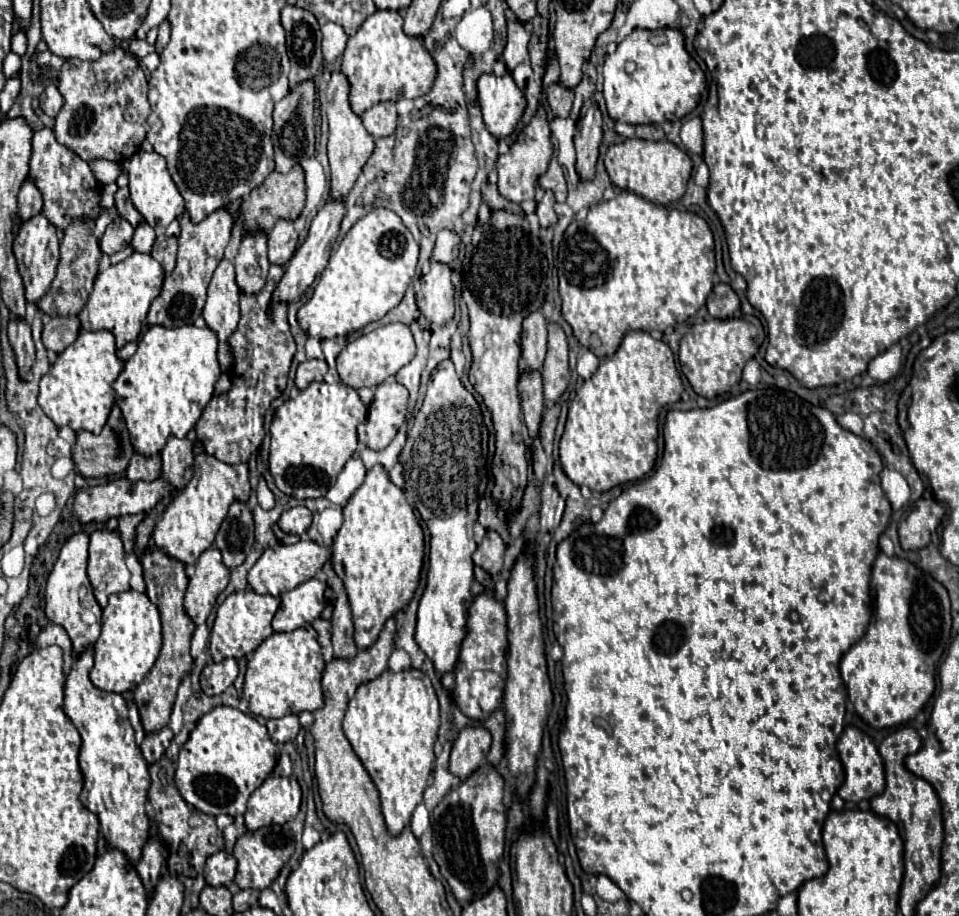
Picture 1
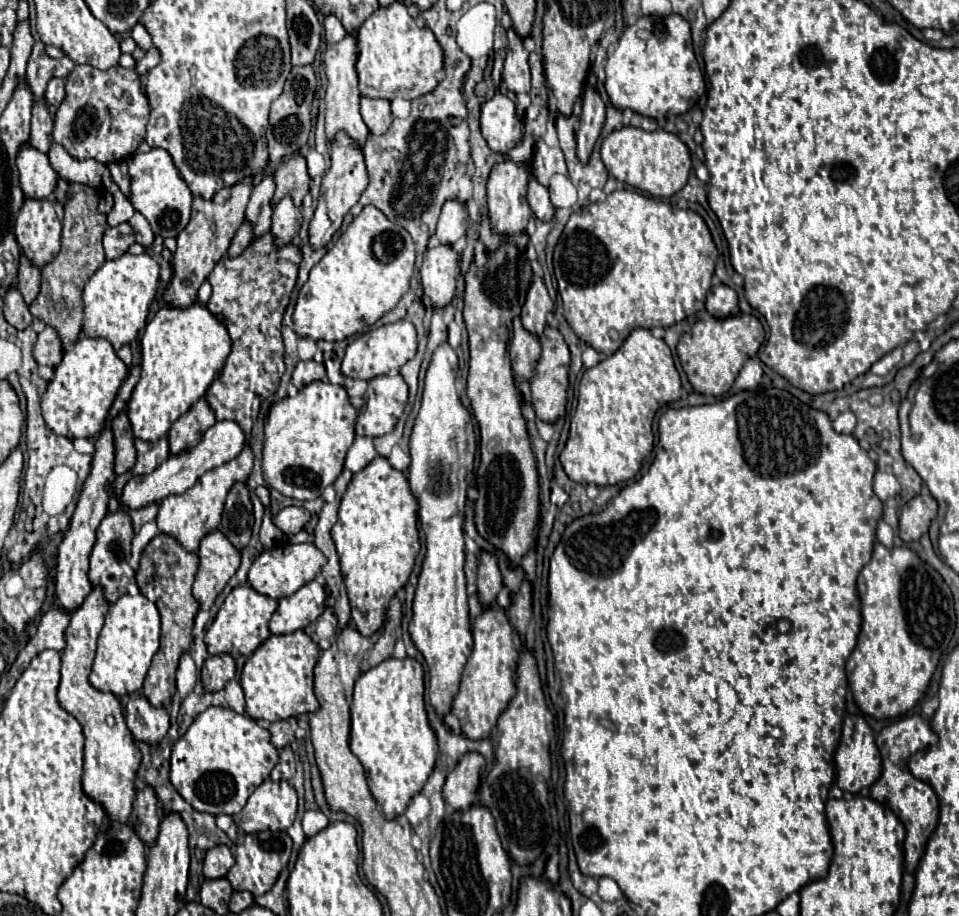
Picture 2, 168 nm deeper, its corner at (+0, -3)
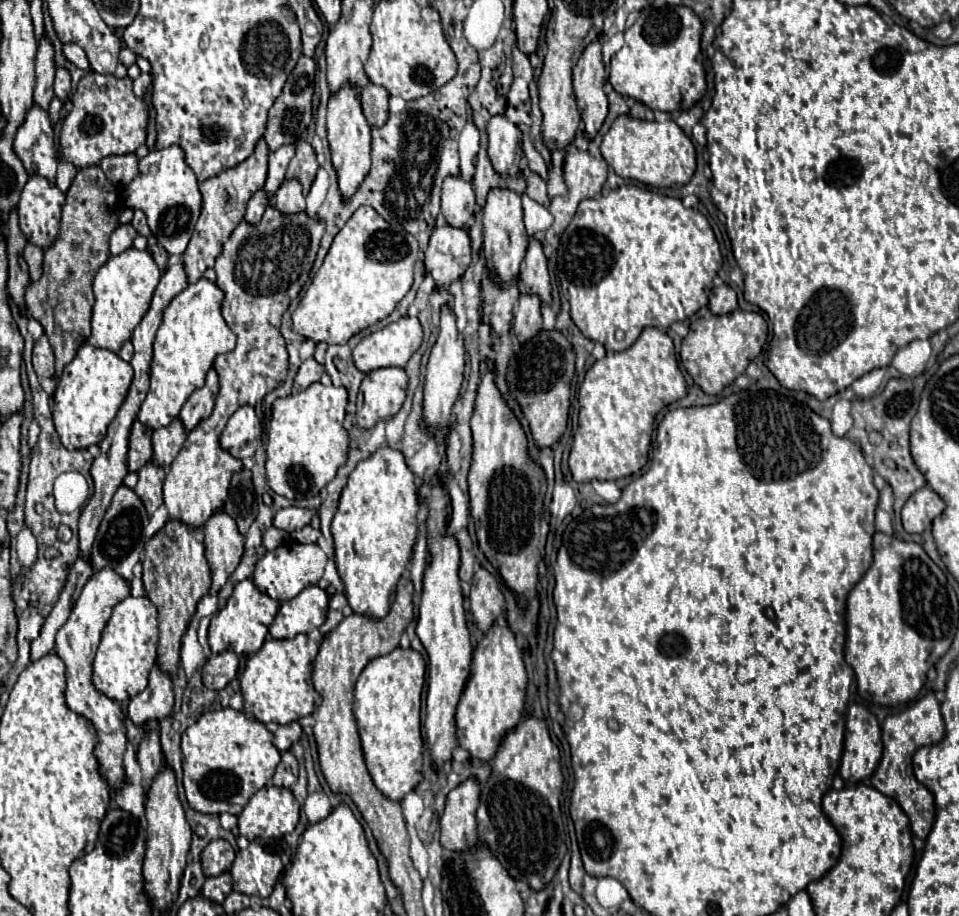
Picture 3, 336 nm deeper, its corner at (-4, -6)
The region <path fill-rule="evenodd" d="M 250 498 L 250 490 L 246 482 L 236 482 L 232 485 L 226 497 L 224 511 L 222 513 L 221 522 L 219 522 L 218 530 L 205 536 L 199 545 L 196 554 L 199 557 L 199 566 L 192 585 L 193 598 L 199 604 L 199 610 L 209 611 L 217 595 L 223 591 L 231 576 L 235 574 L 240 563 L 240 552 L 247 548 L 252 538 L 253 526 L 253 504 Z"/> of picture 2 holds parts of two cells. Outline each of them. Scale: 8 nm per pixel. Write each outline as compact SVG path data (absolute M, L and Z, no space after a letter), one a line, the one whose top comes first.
M236 482L227 494L222 519L218 525L218 531L240 552L247 548L252 538L254 514L251 501L246 482Z
M218 530L201 540L196 554L199 557L199 566L192 585L192 595L199 604L199 610L209 611L217 595L237 571L241 555Z

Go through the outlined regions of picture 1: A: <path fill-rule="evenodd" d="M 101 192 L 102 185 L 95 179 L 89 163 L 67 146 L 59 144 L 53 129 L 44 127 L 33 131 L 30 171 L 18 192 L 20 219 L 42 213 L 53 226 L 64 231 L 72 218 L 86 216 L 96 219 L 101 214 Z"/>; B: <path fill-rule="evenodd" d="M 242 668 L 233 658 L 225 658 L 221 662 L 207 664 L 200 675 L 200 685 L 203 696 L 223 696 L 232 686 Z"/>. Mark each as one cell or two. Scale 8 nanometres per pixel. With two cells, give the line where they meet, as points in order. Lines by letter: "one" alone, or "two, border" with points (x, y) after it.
A: two, border (28, 177), (33, 180), (33, 183), (40, 191), (43, 202), (42, 212)
B: one

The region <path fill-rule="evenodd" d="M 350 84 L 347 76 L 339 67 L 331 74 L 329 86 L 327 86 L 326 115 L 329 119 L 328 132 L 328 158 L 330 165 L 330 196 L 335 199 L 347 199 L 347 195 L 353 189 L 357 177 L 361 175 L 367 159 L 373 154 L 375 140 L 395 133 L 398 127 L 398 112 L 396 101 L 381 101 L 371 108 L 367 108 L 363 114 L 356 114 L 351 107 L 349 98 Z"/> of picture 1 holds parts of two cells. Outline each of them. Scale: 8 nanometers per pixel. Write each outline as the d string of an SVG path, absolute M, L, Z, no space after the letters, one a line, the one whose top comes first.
M335 67L335 72L331 74L329 86L327 86L327 98L324 100L327 104L326 115L329 119L328 132L328 158L330 165L330 196L335 199L347 199L347 195L353 189L353 185L357 181L357 177L361 175L363 166L367 159L373 154L376 138L371 136L364 128L362 118L356 114L351 107L349 98L350 84L347 76L339 67Z
M381 101L367 108L360 117L364 128L376 139L393 134L398 127L396 101Z

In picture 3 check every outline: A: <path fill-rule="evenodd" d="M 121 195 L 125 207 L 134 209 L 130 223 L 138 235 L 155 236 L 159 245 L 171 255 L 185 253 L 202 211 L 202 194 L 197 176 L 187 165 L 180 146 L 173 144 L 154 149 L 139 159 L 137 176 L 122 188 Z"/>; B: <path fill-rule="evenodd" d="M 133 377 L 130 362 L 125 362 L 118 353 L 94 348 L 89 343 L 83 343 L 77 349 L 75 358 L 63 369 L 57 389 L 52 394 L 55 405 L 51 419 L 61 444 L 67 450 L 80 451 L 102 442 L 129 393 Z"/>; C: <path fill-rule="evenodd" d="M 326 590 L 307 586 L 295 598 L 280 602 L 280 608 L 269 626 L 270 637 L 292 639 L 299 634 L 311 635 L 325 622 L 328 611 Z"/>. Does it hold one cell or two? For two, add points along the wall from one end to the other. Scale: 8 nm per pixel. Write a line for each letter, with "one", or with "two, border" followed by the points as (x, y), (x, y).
A: two, border (134, 209), (137, 208), (142, 211), (146, 217), (149, 231), (152, 234)
B: one
C: one

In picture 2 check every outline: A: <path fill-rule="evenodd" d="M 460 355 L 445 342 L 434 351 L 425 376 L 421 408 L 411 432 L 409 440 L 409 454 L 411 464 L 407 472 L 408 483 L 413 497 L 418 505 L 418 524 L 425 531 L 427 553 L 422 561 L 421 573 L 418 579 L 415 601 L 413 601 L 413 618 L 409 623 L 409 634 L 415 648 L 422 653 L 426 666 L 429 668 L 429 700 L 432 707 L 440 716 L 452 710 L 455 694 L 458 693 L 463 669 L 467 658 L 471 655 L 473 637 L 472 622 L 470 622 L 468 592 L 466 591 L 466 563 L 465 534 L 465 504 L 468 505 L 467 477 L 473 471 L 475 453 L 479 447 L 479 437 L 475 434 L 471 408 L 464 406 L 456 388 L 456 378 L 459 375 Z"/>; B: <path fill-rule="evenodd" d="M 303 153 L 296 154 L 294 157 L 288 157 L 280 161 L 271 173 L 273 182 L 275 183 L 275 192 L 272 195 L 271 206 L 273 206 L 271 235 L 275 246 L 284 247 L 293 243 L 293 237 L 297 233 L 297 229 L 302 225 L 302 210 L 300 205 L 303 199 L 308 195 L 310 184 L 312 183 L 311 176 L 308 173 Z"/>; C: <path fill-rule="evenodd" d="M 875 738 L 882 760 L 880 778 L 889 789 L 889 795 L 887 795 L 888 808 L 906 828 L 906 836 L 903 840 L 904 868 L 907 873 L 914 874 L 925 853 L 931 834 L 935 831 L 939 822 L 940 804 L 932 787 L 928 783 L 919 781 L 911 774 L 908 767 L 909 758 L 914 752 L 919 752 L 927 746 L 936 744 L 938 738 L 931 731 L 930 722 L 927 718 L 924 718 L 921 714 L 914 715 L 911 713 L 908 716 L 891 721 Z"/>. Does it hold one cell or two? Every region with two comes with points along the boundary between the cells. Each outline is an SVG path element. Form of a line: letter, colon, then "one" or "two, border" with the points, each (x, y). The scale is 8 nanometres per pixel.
A: one
B: two, border (273, 207), (283, 197), (287, 196), (299, 208)
C: one

